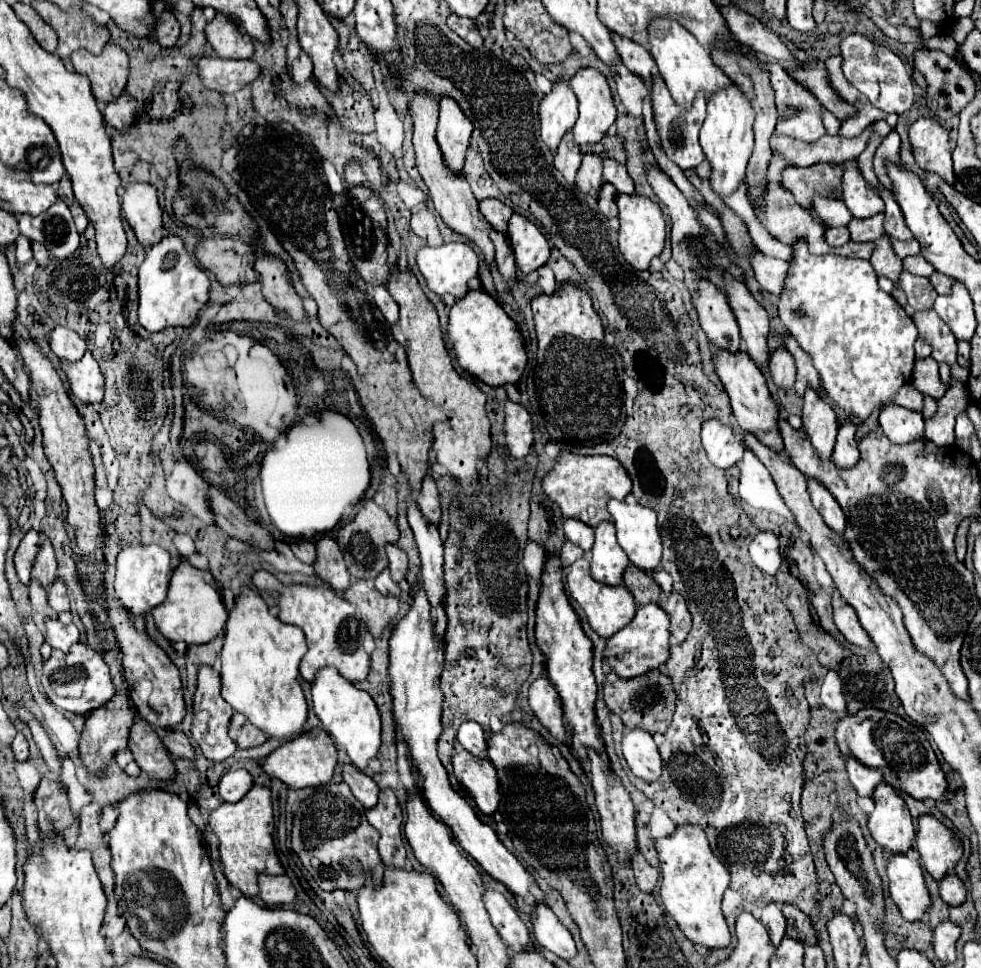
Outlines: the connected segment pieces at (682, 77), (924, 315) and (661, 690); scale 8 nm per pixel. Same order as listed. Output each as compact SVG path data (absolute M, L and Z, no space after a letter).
M653 17L647 29L649 29L649 51L659 67L659 73L665 79L673 99L685 109L691 107L697 91L711 95L731 83L729 77L713 65L709 49L701 47L701 43L683 25L677 25L677 21L669 17Z
M933 309L917 311L913 323L917 325L917 337L931 347L931 357L935 361L947 365L957 363L957 339Z
M613 671L607 675L605 683L605 703L611 713L619 715L625 727L629 729L645 729L647 733L665 733L671 725L671 717L675 713L675 689L671 679L665 677L661 671L649 671L647 675L621 681Z

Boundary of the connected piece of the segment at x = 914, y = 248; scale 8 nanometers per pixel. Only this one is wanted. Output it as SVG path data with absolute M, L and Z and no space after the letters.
M889 237L889 243L891 243L893 251L895 251L901 259L903 259L905 255L919 255L919 253L921 253L921 249L919 249L919 245L917 245L915 239L911 239L911 241L899 241L899 239Z

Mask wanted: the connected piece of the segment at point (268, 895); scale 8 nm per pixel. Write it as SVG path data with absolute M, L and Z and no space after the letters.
M261 875L259 897L267 907L289 905L295 899L295 887L287 875Z

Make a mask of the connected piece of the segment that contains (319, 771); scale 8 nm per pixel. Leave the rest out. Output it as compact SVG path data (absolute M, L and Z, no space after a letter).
M311 729L301 733L297 739L283 743L275 751L271 751L267 757L259 761L259 765L269 777L277 777L279 781L287 783L293 789L319 787L319 785L331 783L333 771L337 765L337 751L335 751L333 739L323 729Z

